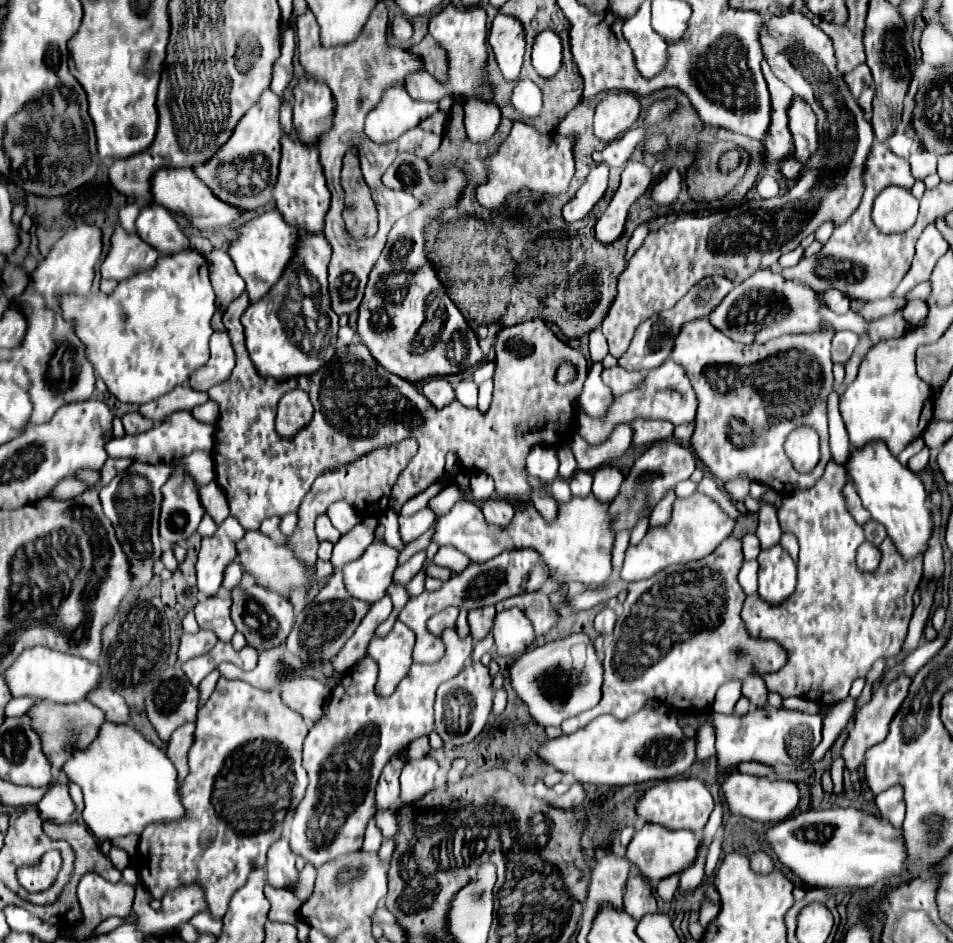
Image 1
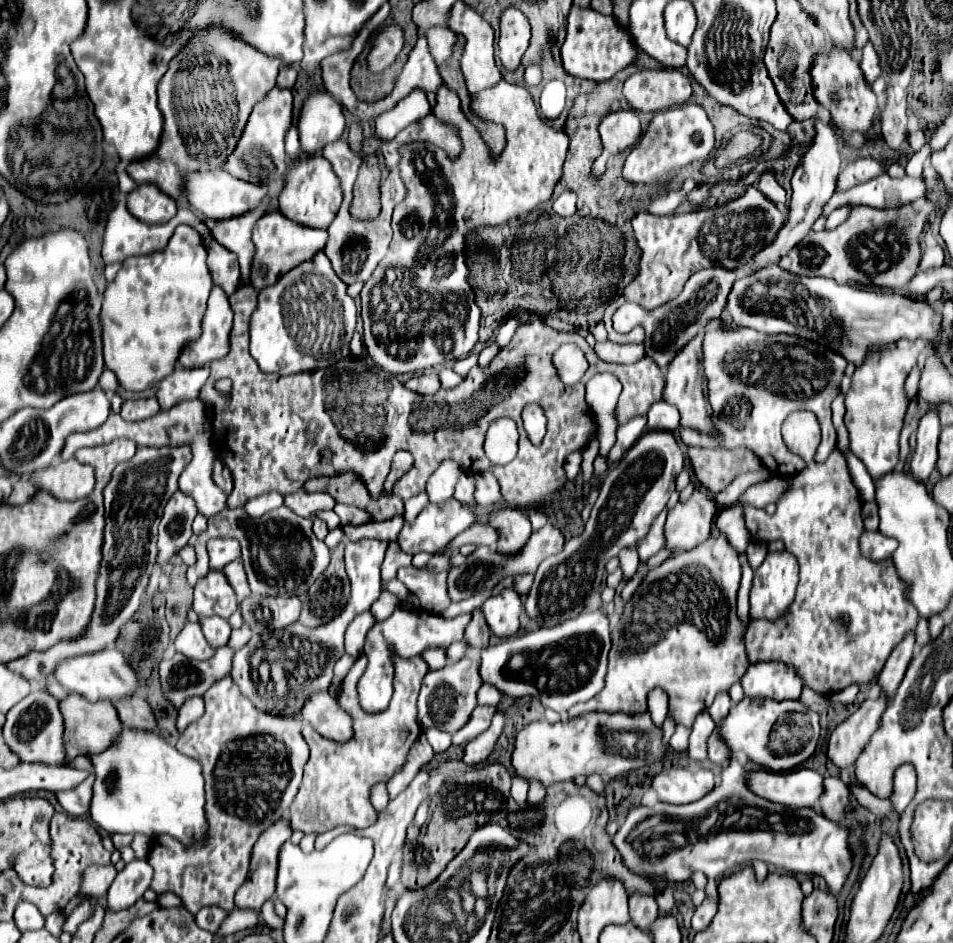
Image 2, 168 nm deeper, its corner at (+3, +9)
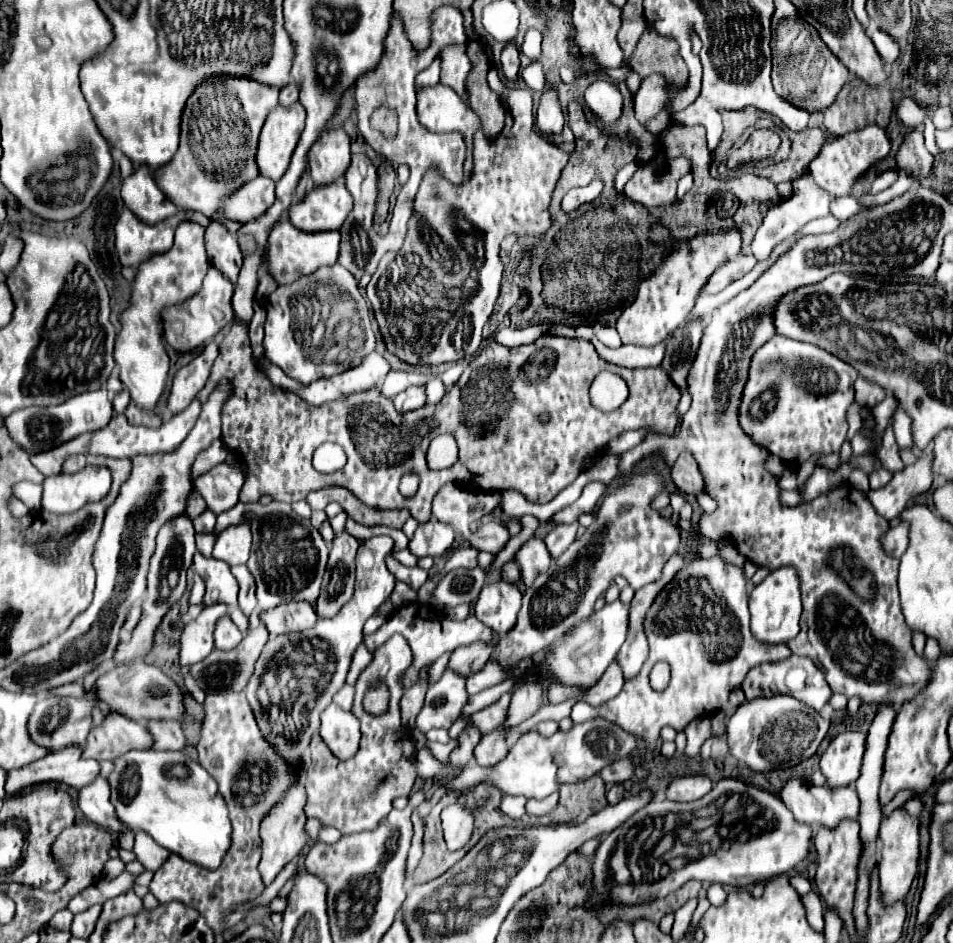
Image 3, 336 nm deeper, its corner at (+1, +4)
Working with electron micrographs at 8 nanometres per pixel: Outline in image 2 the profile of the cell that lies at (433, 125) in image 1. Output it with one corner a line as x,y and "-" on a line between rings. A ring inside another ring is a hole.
413,91
411,95
401,99
391,111
377,117
377,129
375,131
381,139
387,139
387,141
395,139
395,135
399,131
403,131
413,121
423,119
425,115
429,115
429,111
431,111
431,105
429,105
425,93

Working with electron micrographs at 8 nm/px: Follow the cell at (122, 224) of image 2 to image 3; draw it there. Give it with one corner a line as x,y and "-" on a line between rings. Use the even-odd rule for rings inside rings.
123,210
115,224
115,246
123,266
137,268
143,260
155,256
157,252
167,252
173,244
173,232
179,222
193,220
195,212
179,210
175,216
161,220
157,224
143,224
131,210

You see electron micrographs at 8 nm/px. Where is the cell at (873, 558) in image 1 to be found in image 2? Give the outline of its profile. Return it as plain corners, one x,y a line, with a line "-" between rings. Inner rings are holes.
865,531
859,539
859,547
861,547
861,555
865,555
867,559
881,561
891,557
891,553
897,547
897,541
881,535
879,531

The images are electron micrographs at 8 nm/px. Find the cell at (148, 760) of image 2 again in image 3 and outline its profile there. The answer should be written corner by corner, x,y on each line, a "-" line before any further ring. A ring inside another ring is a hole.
135,750
127,756
115,760
115,770
109,776
111,802
119,812
119,820
131,830
145,830
157,844
167,848
181,858
203,866
207,870
219,868
223,856
231,846
231,820
227,804
217,790
217,782
207,774
207,770
193,762
183,752
159,752
159,750

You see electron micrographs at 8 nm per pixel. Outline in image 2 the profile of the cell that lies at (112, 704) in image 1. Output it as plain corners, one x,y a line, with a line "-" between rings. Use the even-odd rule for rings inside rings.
141,693
115,701
115,709
123,725
133,729
143,729
143,731
157,731
153,711

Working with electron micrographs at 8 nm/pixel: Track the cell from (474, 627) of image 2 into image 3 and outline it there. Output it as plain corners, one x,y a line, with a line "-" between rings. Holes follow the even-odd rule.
471,644
467,648
457,648
447,662
447,670
467,678
479,672
489,658
491,658
491,644

